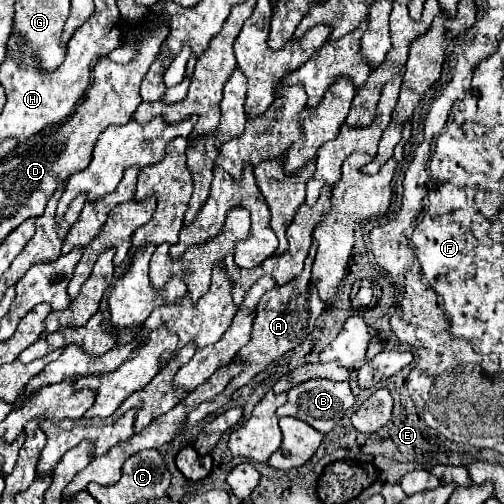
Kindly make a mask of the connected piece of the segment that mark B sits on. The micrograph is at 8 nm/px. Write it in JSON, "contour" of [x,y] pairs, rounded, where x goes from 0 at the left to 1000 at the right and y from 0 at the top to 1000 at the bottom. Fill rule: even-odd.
{"contour":[[[619,752],[603,756],[603,764],[587,764],[571,776],[571,796],[567,804],[552,808],[552,827],[587,827],[595,835],[607,835],[615,847],[623,847],[635,859],[651,859],[663,851],[667,835],[679,831],[679,823],[702,804],[702,784],[694,776],[690,756],[667,760],[651,752]]]}

